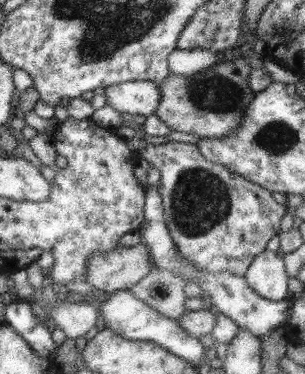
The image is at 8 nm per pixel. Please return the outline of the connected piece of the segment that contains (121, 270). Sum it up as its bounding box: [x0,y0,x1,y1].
[84,242,151,295]

